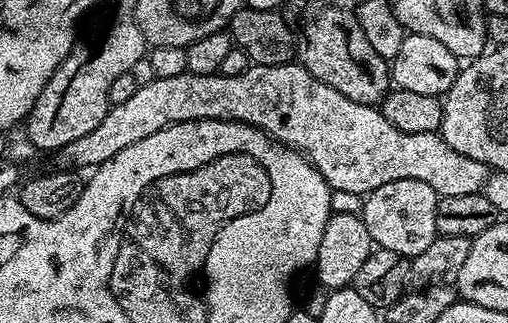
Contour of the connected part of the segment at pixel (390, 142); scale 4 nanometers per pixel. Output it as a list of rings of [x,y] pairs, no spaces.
[[[298,63],[289,65],[251,65],[241,75],[223,77],[219,72],[213,75],[193,75],[185,72],[173,75],[173,79],[161,79],[139,87],[125,103],[117,103],[108,109],[105,119],[89,131],[89,135],[81,135],[64,149],[58,150],[60,166],[74,167],[76,170],[94,170],[104,165],[113,155],[125,151],[125,147],[133,147],[133,143],[141,143],[141,139],[149,139],[157,131],[167,129],[171,125],[180,125],[186,121],[240,121],[242,125],[251,125],[268,137],[296,149],[306,157],[307,162],[324,177],[332,190],[349,191],[366,195],[377,191],[385,183],[394,183],[396,179],[421,179],[421,183],[429,183],[439,197],[449,195],[473,195],[480,192],[487,181],[489,167],[477,159],[469,159],[469,155],[461,155],[461,151],[453,151],[449,143],[439,133],[406,133],[397,131],[389,119],[376,106],[353,103],[353,99],[345,99],[341,91],[333,91],[321,79],[317,79],[310,71]]]

